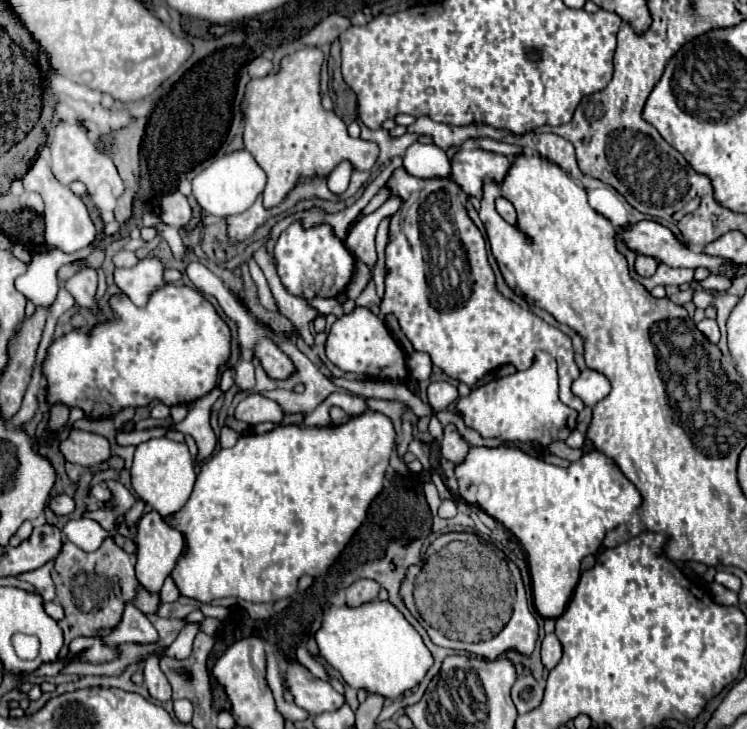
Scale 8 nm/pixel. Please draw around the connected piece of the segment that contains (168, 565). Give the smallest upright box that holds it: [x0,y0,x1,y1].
[136,512,184,594]

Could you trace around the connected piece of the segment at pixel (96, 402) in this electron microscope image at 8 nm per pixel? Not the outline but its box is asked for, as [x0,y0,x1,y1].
[42,284,230,420]

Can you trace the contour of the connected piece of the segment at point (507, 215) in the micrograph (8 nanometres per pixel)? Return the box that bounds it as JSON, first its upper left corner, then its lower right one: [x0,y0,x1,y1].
[496,198,516,224]

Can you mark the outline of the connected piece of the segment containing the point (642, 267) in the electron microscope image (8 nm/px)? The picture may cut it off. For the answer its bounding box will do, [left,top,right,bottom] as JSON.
[636,254,658,276]

